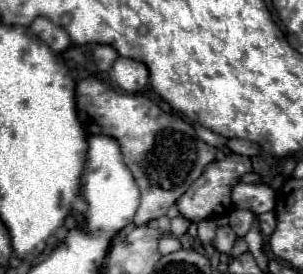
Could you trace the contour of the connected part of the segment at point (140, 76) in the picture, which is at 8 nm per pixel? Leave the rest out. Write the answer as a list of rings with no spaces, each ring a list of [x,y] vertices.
[[[118,58],[112,66],[112,82],[126,92],[142,92],[150,80],[146,64],[130,58]]]

